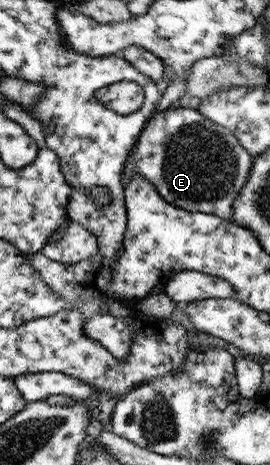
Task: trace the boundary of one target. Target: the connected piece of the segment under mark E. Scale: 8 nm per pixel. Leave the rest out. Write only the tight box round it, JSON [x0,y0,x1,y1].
[122,103,254,222]

